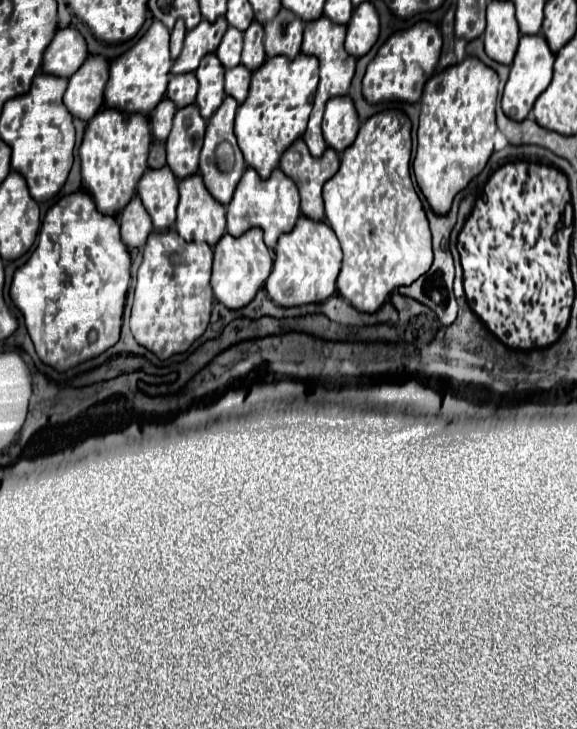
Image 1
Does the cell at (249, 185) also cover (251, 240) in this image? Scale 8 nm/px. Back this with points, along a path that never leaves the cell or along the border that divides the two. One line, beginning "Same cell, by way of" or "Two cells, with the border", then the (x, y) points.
Two cells, with the border (227, 232), (232, 237), (240, 237), (248, 229), (259, 227), (263, 231), (265, 244), (272, 251)

